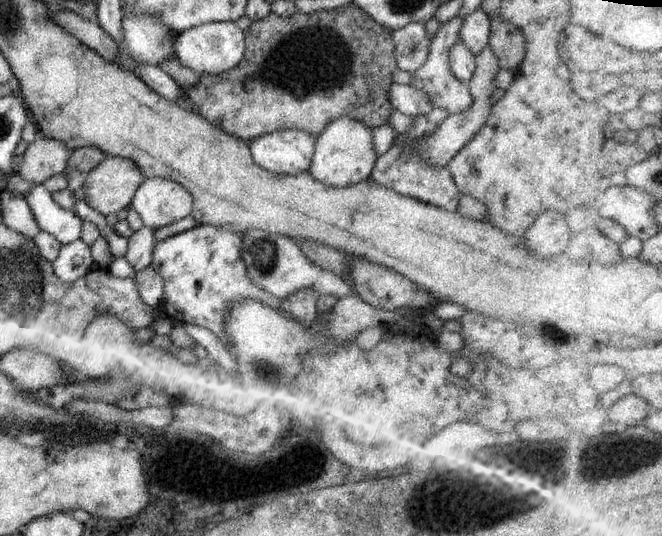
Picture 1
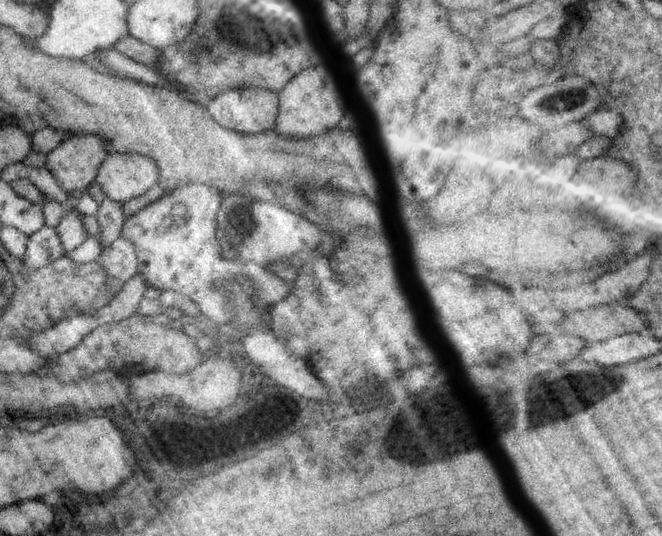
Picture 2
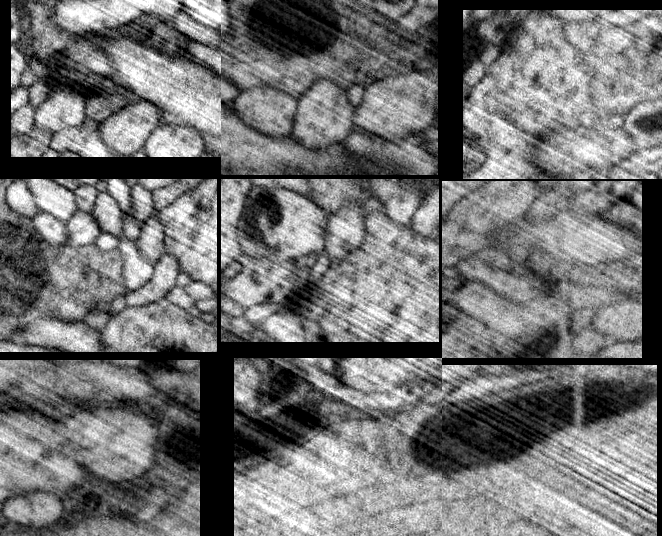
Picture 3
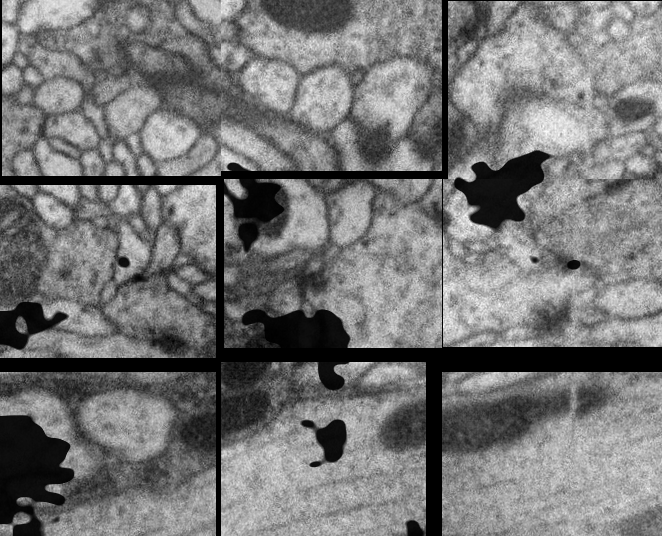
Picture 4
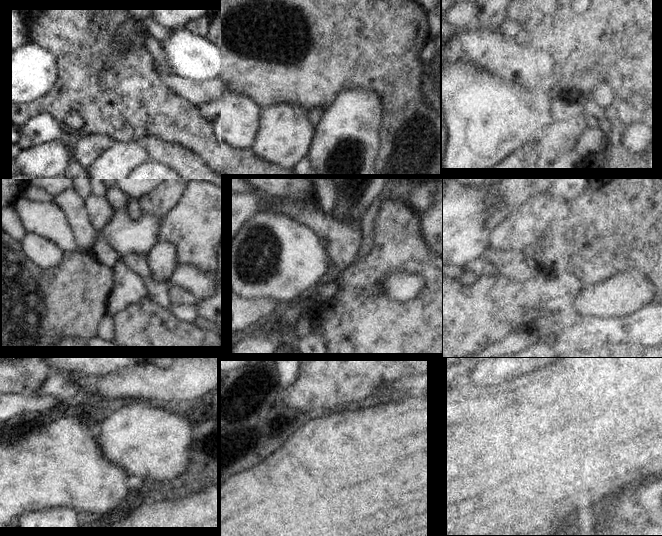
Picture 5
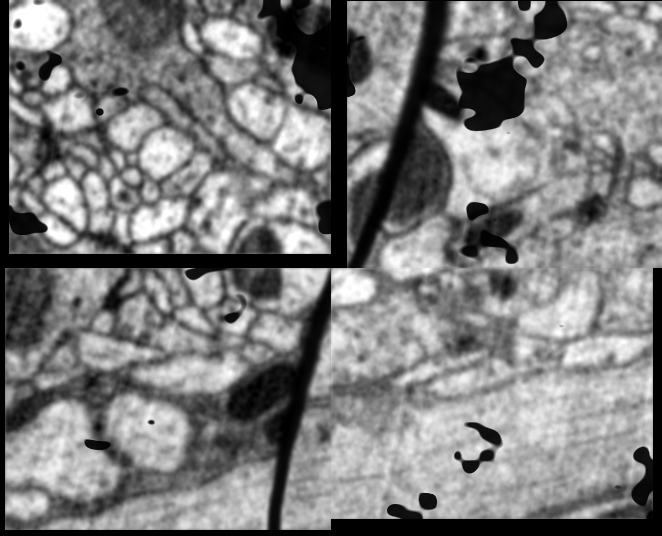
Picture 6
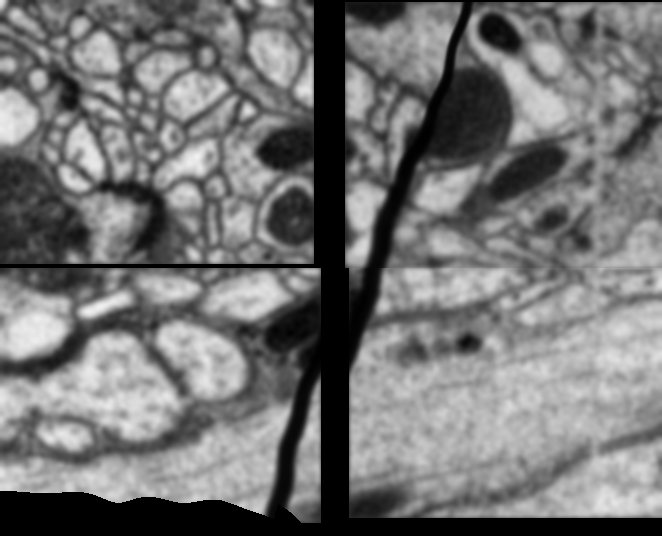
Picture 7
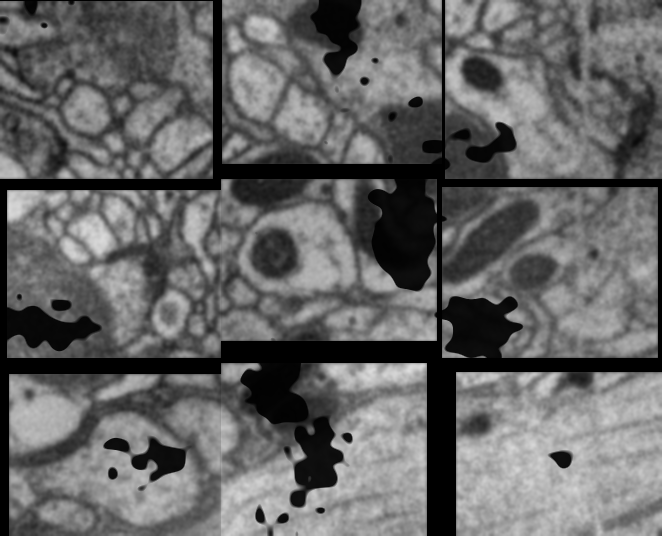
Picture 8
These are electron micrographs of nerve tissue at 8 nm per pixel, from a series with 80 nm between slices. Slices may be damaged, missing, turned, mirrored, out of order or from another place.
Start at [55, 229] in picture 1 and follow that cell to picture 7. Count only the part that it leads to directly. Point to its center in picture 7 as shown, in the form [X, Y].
[80, 148]

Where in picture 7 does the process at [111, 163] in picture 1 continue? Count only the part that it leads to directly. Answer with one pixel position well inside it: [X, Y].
[151, 74]

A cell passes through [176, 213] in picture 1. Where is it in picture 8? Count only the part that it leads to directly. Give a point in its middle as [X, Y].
[174, 142]

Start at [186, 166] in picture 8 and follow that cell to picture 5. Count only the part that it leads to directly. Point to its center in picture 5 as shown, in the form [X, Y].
[159, 201]

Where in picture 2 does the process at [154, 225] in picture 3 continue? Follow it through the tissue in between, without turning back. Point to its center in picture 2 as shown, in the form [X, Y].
[118, 258]

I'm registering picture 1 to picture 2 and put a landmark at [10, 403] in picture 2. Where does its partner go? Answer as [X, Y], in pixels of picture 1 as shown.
[54, 417]

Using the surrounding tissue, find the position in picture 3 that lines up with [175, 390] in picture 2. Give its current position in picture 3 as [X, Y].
[178, 388]

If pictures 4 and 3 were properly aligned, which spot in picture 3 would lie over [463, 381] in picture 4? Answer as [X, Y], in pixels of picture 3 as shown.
[467, 388]

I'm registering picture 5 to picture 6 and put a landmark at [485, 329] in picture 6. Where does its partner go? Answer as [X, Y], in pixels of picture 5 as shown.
[532, 313]

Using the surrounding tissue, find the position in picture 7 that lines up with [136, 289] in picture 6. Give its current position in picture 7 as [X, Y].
[160, 229]

